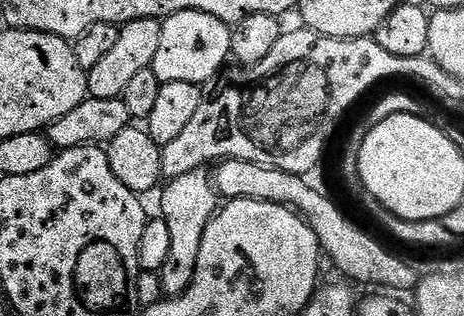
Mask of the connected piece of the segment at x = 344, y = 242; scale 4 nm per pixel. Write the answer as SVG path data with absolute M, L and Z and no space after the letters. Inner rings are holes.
M226 159L216 162L212 170L211 180L218 198L225 201L239 199L255 199L267 203L288 205L304 217L305 222L315 231L324 256L333 260L333 265L345 277L354 277L365 285L386 285L386 290L412 290L419 280L416 273L405 261L400 261L393 253L388 253L371 234L360 229L351 218L325 193L320 193L313 185L308 185L306 178L300 173L288 173L271 169L259 163L251 163L243 159Z

